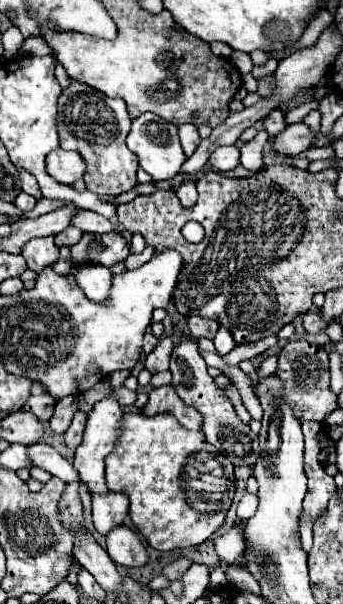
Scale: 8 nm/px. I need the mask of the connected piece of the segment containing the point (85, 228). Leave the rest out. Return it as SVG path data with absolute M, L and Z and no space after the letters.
M83 209L73 217L73 225L79 227L83 233L111 233L111 231L115 231L115 227L111 225L109 219L105 219L99 213L83 211Z

